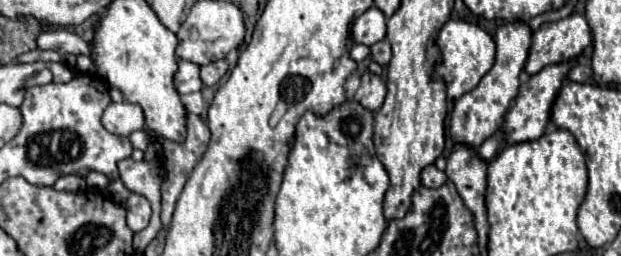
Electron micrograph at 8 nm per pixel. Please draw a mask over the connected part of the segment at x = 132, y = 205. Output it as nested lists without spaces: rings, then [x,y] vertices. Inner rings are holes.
[[[132,193],[126,201],[126,211],[128,211],[128,227],[138,233],[142,229],[148,227],[148,221],[150,221],[150,203],[148,199],[144,199],[142,195],[136,195]]]

